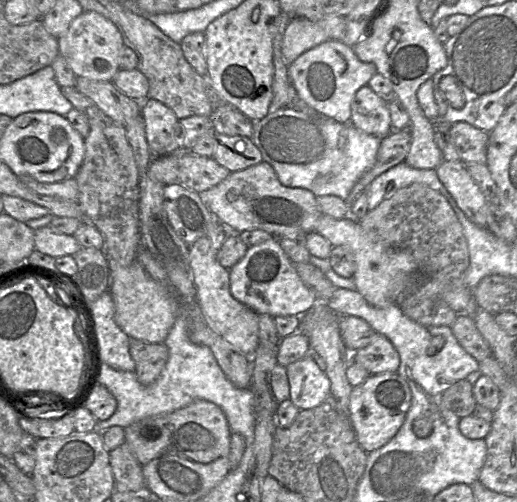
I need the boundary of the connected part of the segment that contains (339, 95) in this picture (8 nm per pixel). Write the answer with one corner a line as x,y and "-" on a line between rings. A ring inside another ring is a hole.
327,40
302,53
288,65
288,75
297,98
315,114
339,123
349,123
351,105
356,92
368,85
377,73
375,64
361,61
353,48
343,41

